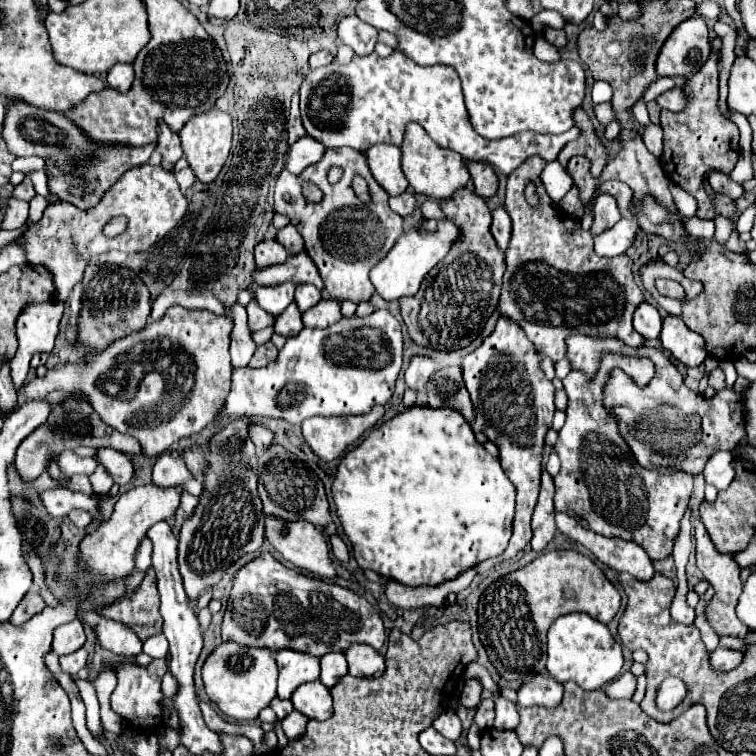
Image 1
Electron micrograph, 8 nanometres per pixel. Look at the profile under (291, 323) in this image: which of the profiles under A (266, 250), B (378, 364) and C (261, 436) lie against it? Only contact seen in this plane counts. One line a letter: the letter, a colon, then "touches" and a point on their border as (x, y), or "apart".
A: apart
B: touches (296, 334)
C: apart

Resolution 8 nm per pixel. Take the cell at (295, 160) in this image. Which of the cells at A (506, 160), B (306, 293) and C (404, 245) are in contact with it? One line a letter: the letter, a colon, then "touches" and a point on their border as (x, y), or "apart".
A: touches (317, 140)
B: apart
C: apart

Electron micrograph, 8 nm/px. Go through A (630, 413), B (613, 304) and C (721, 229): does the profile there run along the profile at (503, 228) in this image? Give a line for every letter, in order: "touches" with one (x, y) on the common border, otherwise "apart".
A: apart
B: touches (511, 226)
C: apart

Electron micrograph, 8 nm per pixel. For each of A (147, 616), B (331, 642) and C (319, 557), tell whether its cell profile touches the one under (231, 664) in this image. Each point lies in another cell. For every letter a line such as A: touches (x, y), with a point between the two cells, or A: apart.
A: apart
B: touches (250, 645)
C: apart

